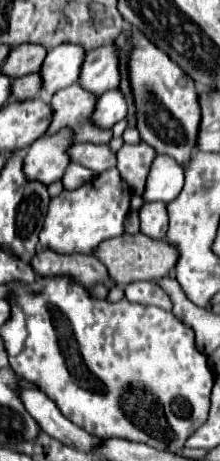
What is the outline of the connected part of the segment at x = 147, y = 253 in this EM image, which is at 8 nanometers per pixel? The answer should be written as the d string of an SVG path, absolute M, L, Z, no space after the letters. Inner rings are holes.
M125 233L121 237L107 239L99 245L95 255L99 257L99 261L105 263L105 267L109 269L109 275L121 287L133 281L159 281L159 277L171 275L171 271L177 265L177 249L173 249L169 241L165 239L151 241L151 237L145 237L143 233L135 233L135 235Z

